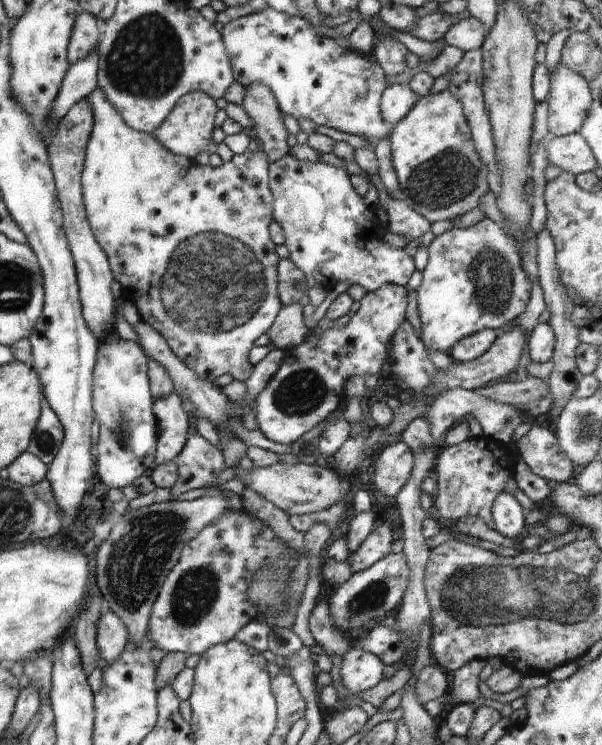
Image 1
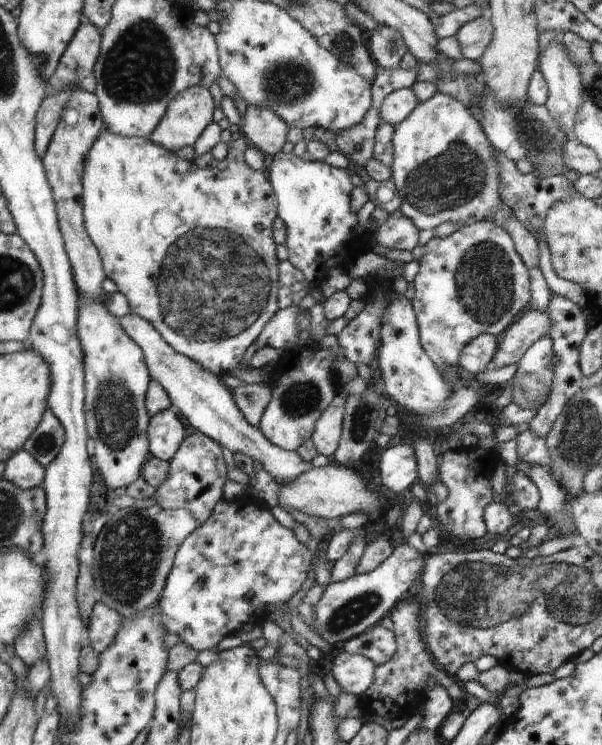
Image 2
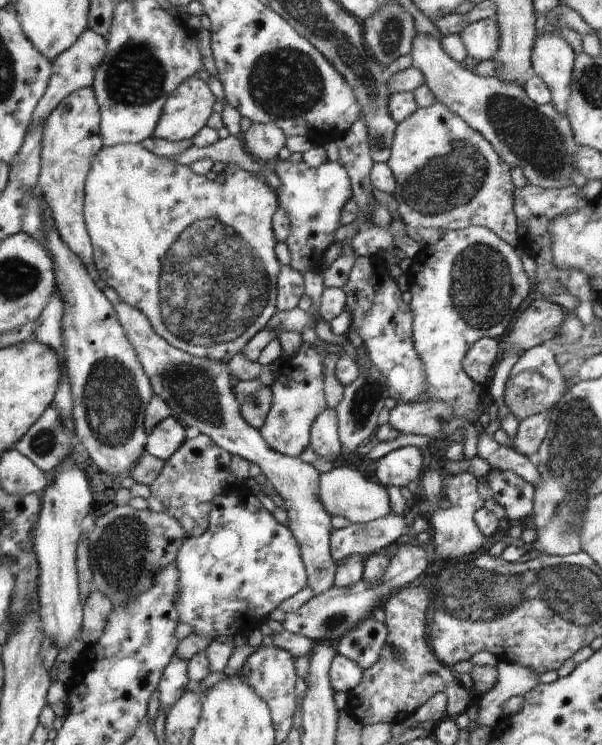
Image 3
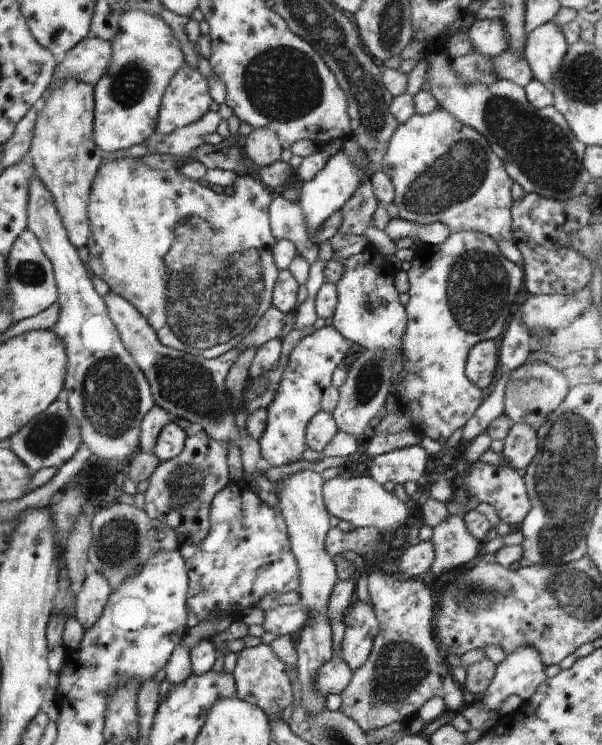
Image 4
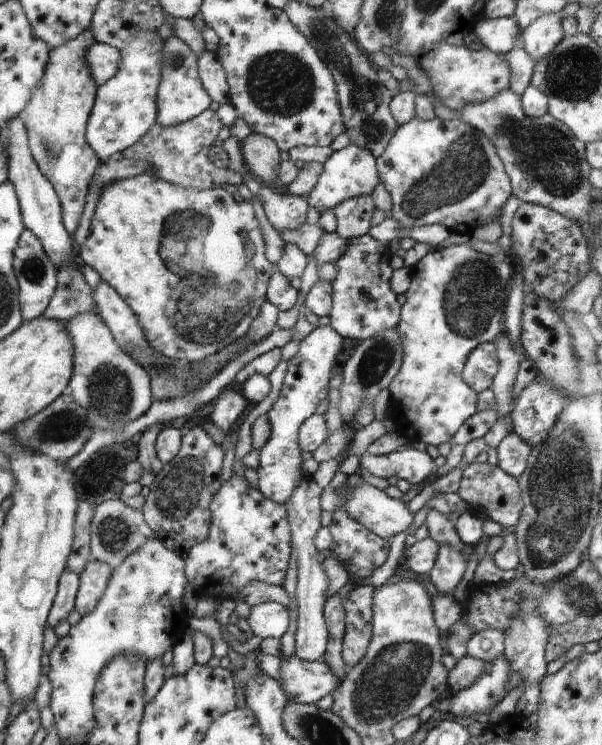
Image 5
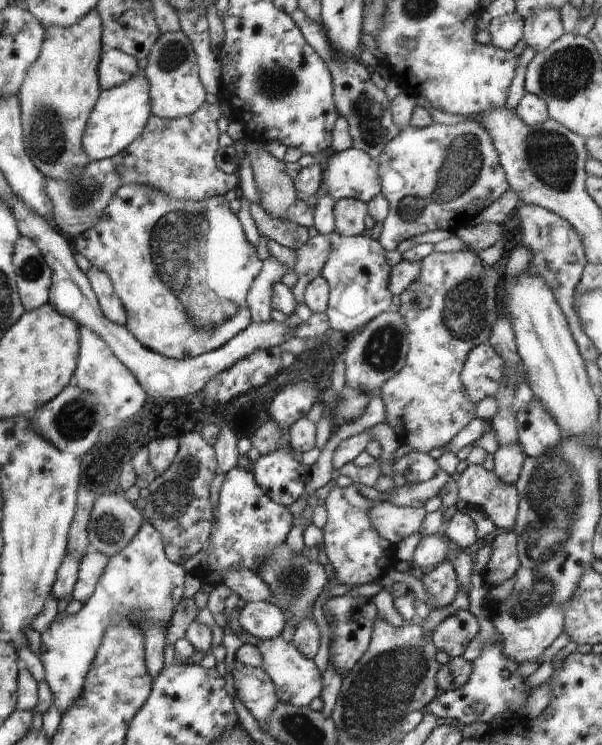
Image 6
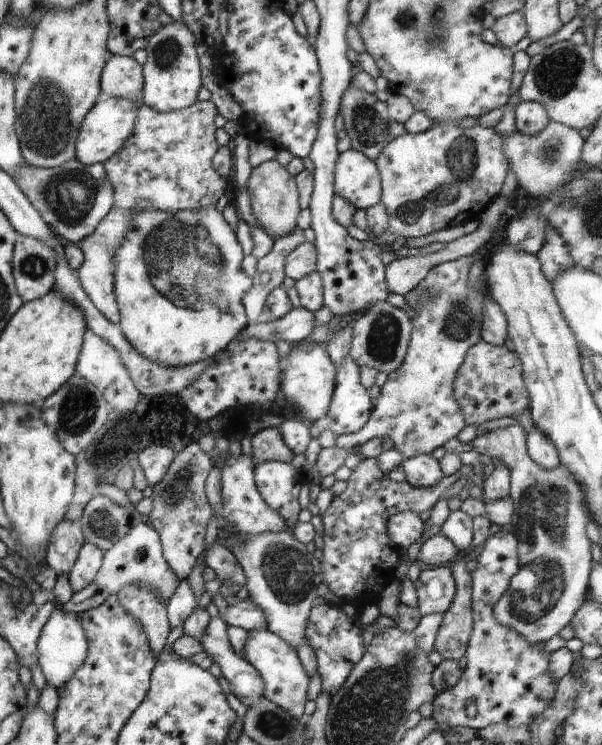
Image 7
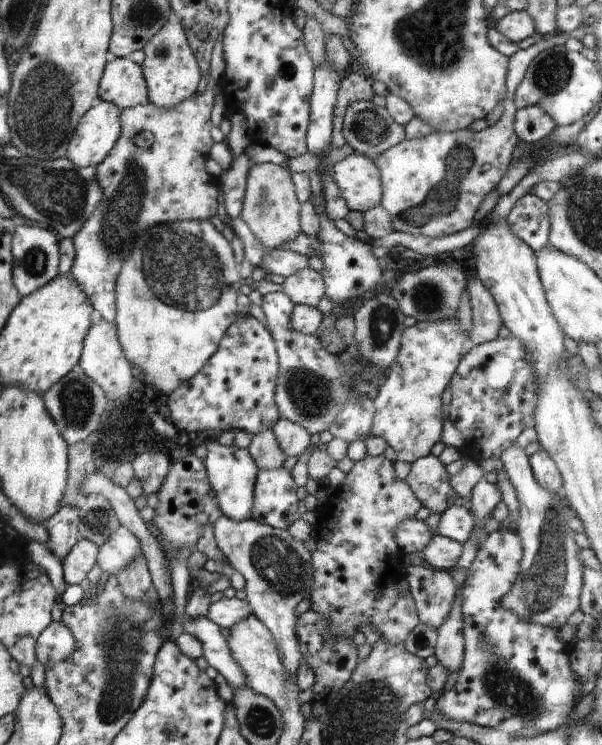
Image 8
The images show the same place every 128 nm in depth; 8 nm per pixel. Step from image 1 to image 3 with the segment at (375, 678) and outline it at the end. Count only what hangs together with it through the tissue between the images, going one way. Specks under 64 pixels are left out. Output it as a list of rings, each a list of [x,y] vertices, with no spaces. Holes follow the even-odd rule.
[[[336,652],[329,671],[331,688],[336,693],[350,693],[360,685],[363,675],[364,672],[360,664]]]

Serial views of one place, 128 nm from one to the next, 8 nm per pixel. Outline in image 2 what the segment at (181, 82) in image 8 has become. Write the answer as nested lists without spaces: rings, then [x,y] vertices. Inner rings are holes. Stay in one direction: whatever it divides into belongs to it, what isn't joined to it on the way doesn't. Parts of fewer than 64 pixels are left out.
[[[194,86],[180,92],[175,100],[170,102],[163,120],[156,126],[149,139],[165,150],[176,153],[186,146],[194,147],[202,132],[213,123],[213,113],[216,106],[208,89]]]

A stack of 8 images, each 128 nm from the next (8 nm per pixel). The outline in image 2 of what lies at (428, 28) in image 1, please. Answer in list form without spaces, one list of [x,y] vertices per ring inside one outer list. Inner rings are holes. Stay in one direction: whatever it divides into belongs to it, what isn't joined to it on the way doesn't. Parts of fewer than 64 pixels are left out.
[[[476,4],[466,6],[461,10],[452,10],[450,14],[446,16],[439,16],[438,18],[432,18],[431,24],[435,31],[435,36],[438,39],[445,37],[454,37],[456,32],[472,20],[477,17],[485,17],[489,19],[490,12],[488,5],[486,7],[478,7]]]

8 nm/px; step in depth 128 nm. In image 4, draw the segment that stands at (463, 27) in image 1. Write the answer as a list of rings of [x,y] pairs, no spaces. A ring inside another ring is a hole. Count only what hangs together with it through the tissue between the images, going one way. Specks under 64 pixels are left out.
[[[475,19],[468,30],[470,44],[476,52],[494,58],[509,49],[504,24],[501,20]]]

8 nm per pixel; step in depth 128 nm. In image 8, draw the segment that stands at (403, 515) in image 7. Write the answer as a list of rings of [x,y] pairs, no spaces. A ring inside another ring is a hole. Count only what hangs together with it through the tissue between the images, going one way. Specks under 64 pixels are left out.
[[[415,518],[402,520],[394,530],[394,536],[403,555],[422,552],[433,537],[425,521]]]

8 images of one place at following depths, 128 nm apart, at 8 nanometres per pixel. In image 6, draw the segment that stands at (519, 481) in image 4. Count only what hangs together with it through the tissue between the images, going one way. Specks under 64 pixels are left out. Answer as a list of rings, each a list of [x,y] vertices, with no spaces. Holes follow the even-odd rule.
[[[470,463],[460,473],[457,485],[459,488],[458,500],[464,500],[469,507],[477,506],[492,520],[499,531],[512,530],[518,510],[518,493],[514,485],[504,484],[502,479],[494,474],[494,471],[488,471],[483,465],[475,465],[473,463]]]

